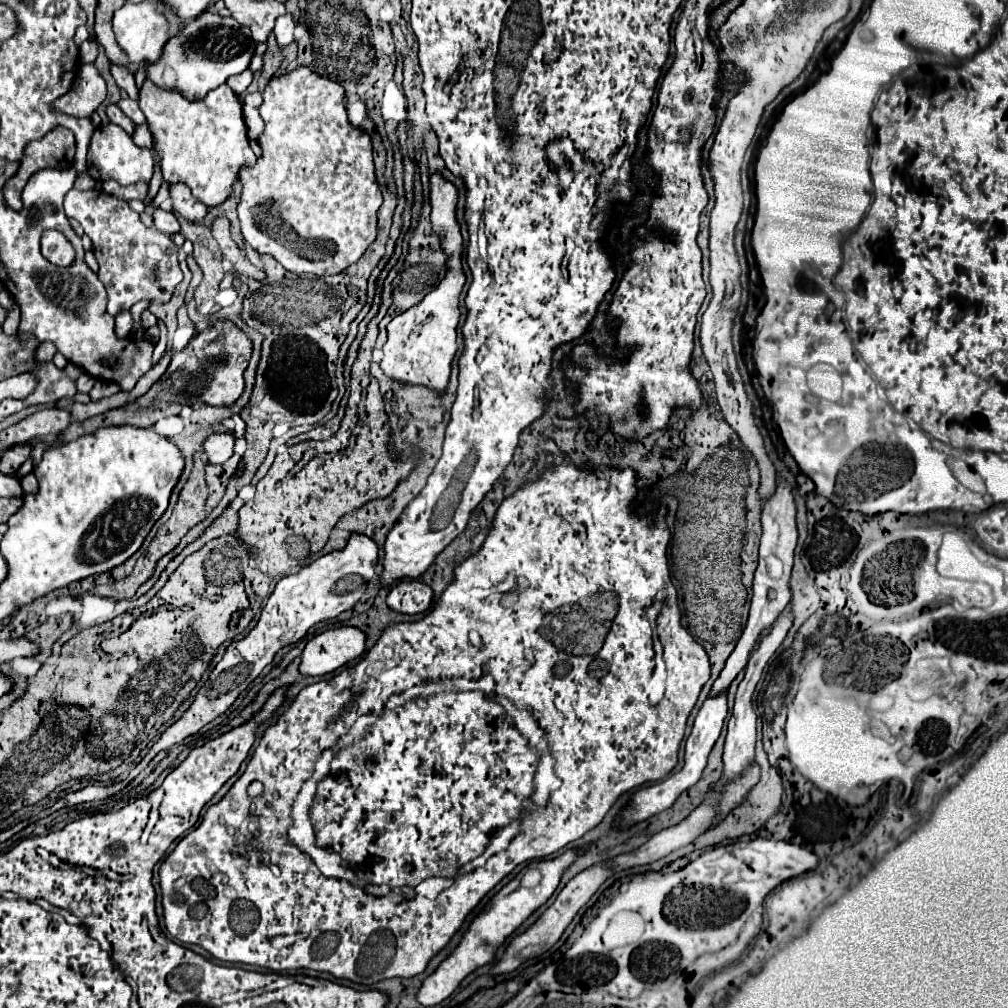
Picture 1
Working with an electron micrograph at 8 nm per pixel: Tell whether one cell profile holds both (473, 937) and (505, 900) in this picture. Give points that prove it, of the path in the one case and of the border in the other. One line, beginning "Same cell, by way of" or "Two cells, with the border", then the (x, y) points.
Same cell, by way of (491, 920)

